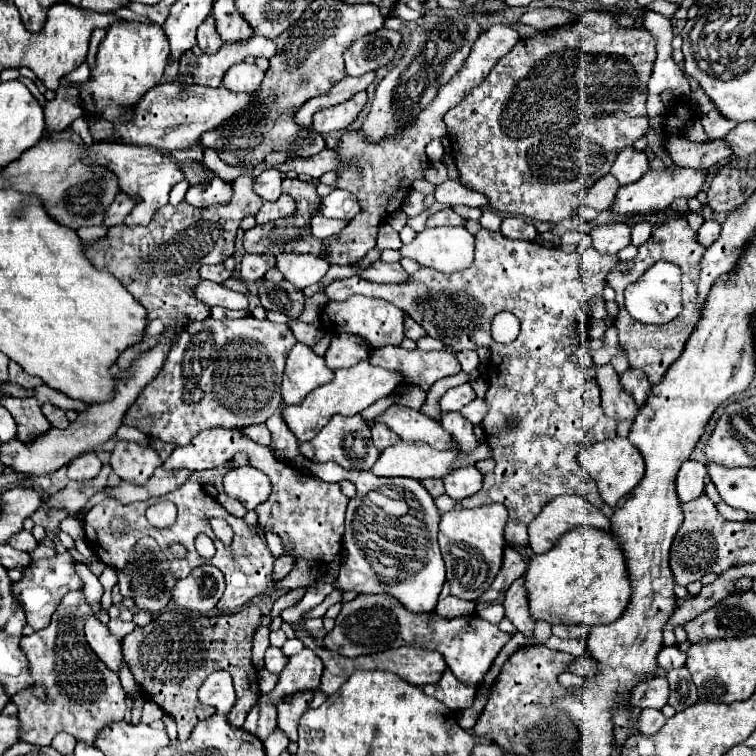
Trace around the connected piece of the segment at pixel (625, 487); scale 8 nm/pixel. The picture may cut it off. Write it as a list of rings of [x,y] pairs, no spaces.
[[[616,437],[616,439],[606,439],[600,443],[594,443],[580,453],[578,461],[590,473],[590,477],[596,481],[602,501],[610,507],[616,507],[616,503],[624,495],[628,495],[644,477],[644,459],[642,459],[640,451],[626,437]]]

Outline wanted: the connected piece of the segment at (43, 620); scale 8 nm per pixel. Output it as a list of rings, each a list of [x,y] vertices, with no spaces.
[[[68,551],[60,553],[60,555],[52,557],[52,559],[32,561],[28,565],[28,569],[24,569],[24,579],[14,583],[14,591],[16,591],[14,595],[18,597],[18,601],[20,601],[20,605],[22,605],[22,609],[26,613],[26,621],[34,631],[44,629],[50,623],[52,613],[56,611],[58,603],[62,601],[62,597],[68,591],[80,591],[80,589],[84,589],[84,583],[78,577],[76,561]]]

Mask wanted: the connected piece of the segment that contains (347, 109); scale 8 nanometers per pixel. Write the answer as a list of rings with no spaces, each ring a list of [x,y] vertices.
[[[360,91],[350,101],[342,103],[342,105],[336,105],[336,107],[324,109],[324,111],[318,111],[314,115],[314,129],[318,133],[322,133],[322,135],[324,133],[330,133],[330,131],[346,129],[358,117],[358,113],[362,111],[366,99],[368,99],[366,91]]]

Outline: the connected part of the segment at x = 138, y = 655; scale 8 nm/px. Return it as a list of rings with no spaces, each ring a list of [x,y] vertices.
[[[244,607],[232,615],[188,615],[178,611],[160,613],[146,627],[136,627],[122,641],[124,659],[144,691],[144,695],[170,717],[174,717],[178,725],[178,741],[186,741],[198,721],[216,713],[214,707],[202,705],[196,697],[204,679],[218,669],[224,669],[234,679],[236,703],[228,713],[228,721],[236,727],[242,727],[248,711],[260,699],[260,687],[256,681],[256,669],[252,665],[252,637],[260,627],[262,611],[258,607]]]

